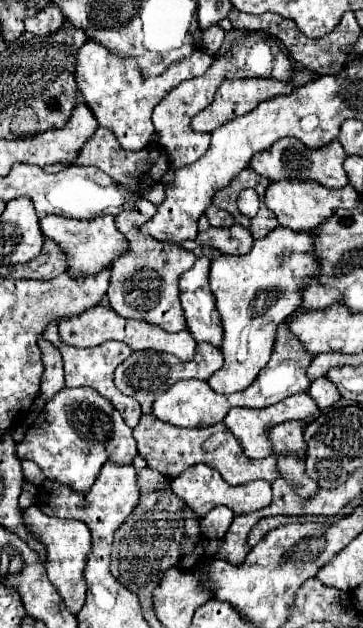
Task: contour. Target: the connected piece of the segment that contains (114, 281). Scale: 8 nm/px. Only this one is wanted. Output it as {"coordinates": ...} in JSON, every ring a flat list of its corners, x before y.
{"coordinates":[[141,197,131,211,125,211,117,217,119,231,129,239,129,253,125,257,119,257,109,267,111,279,109,279,109,303,115,313,127,319,141,319,153,325,159,325,165,331,181,331,185,329,185,317,179,303,179,275,187,271,193,261,197,259,191,251,183,249,179,243,161,243,153,237,145,237,139,233,137,225,143,223,143,215,153,215,155,205]]}

